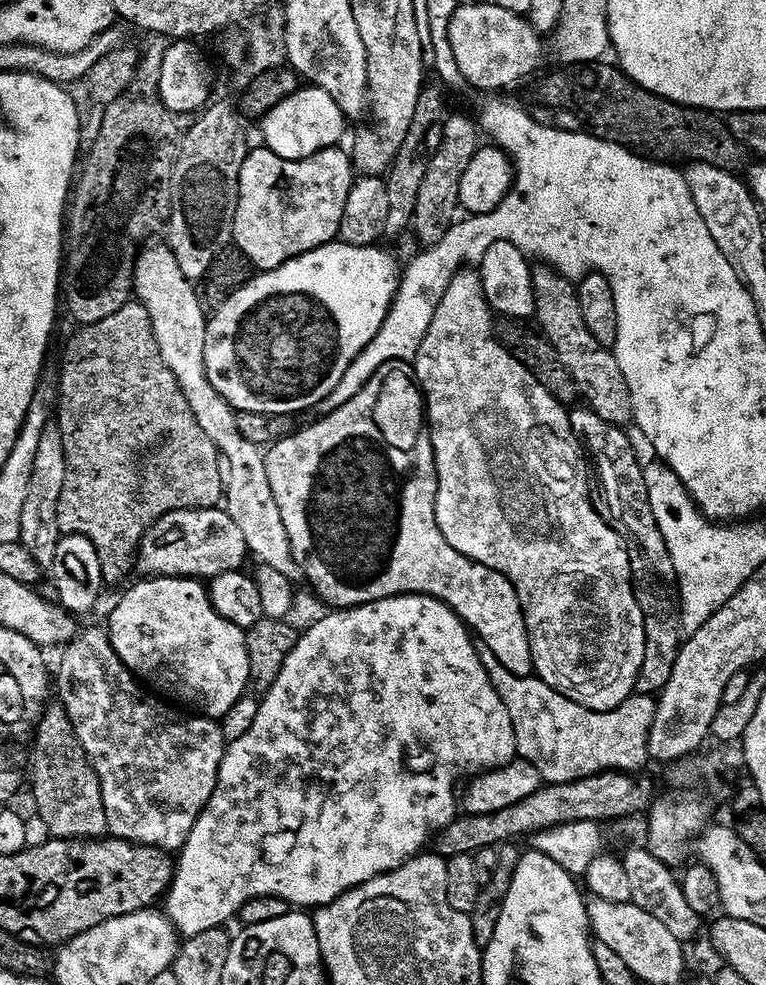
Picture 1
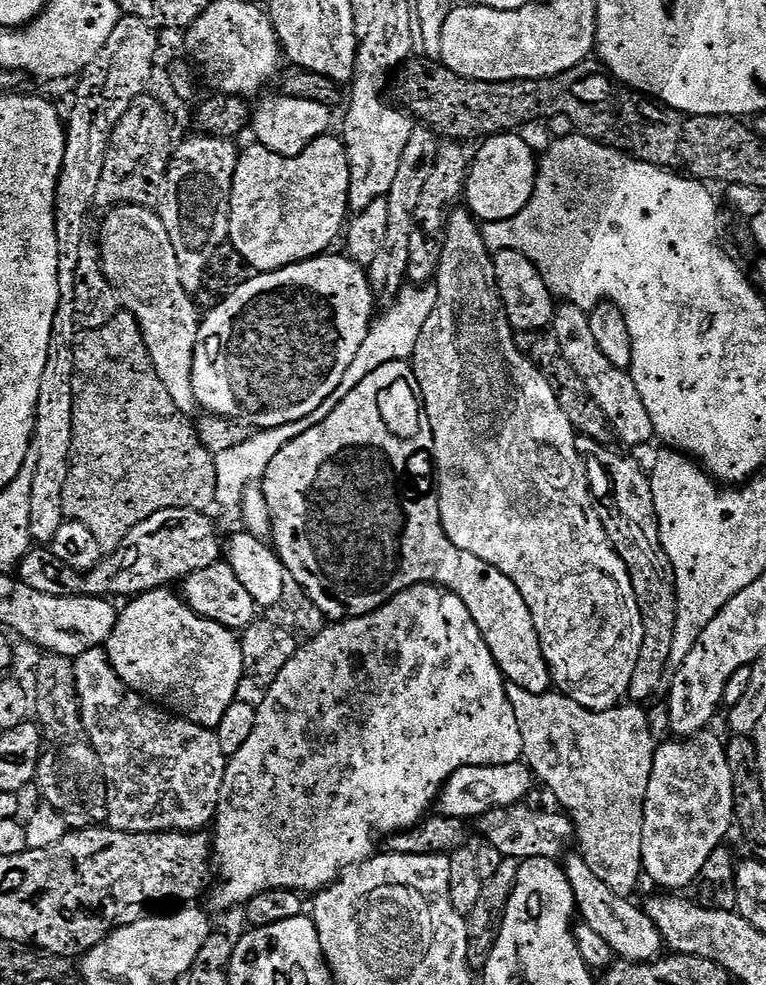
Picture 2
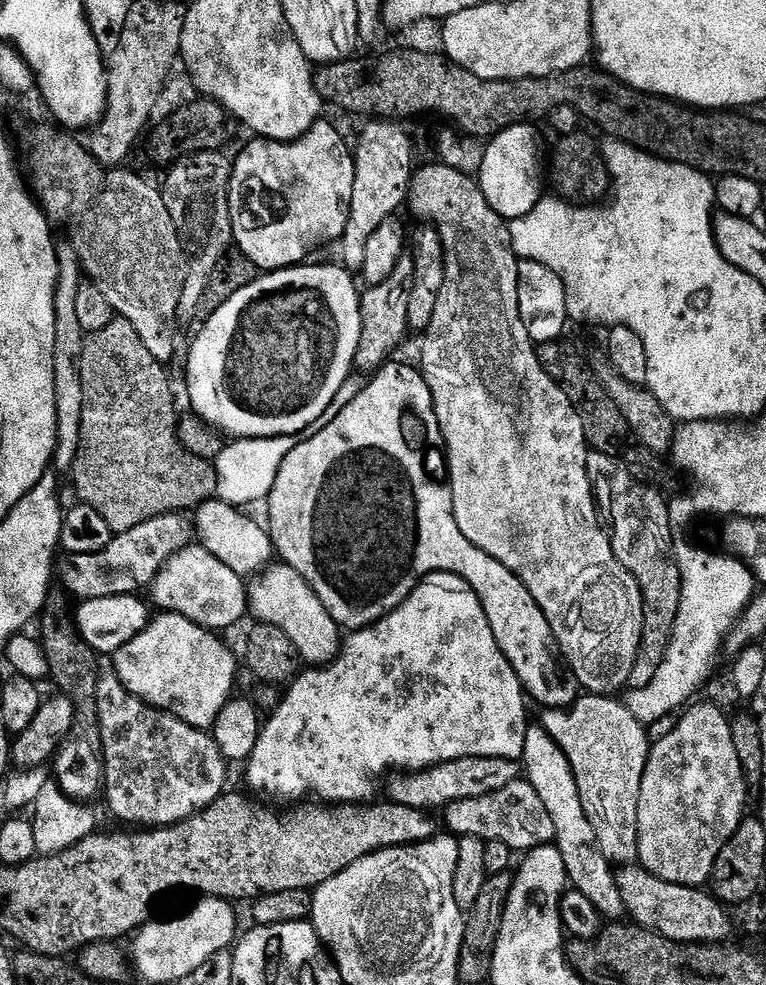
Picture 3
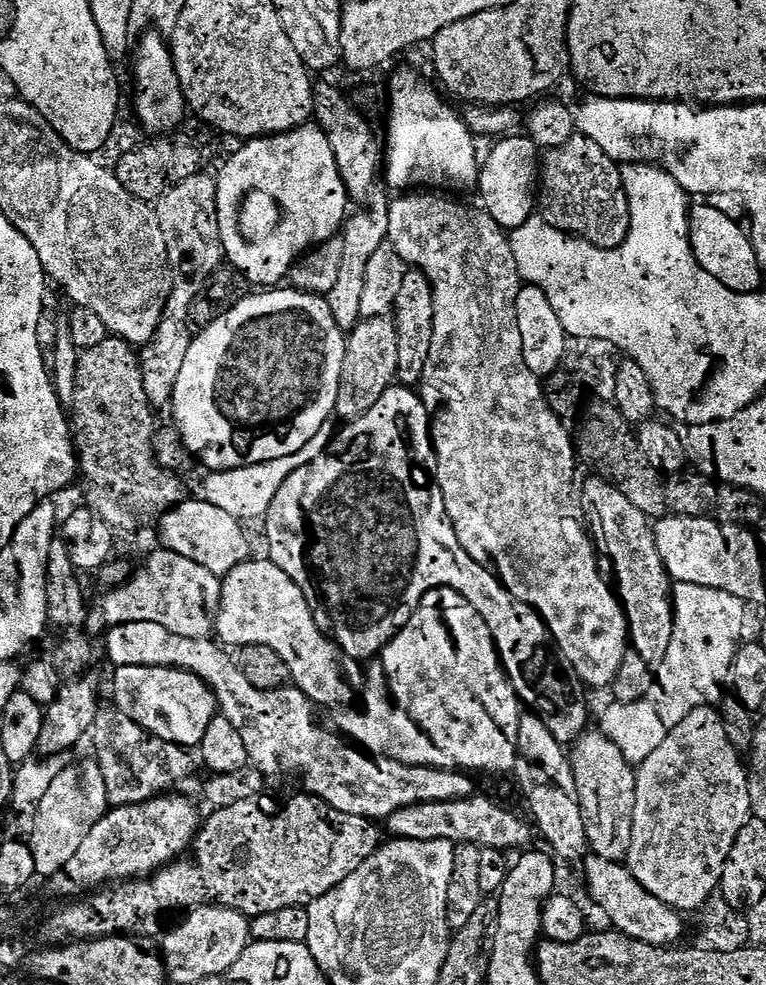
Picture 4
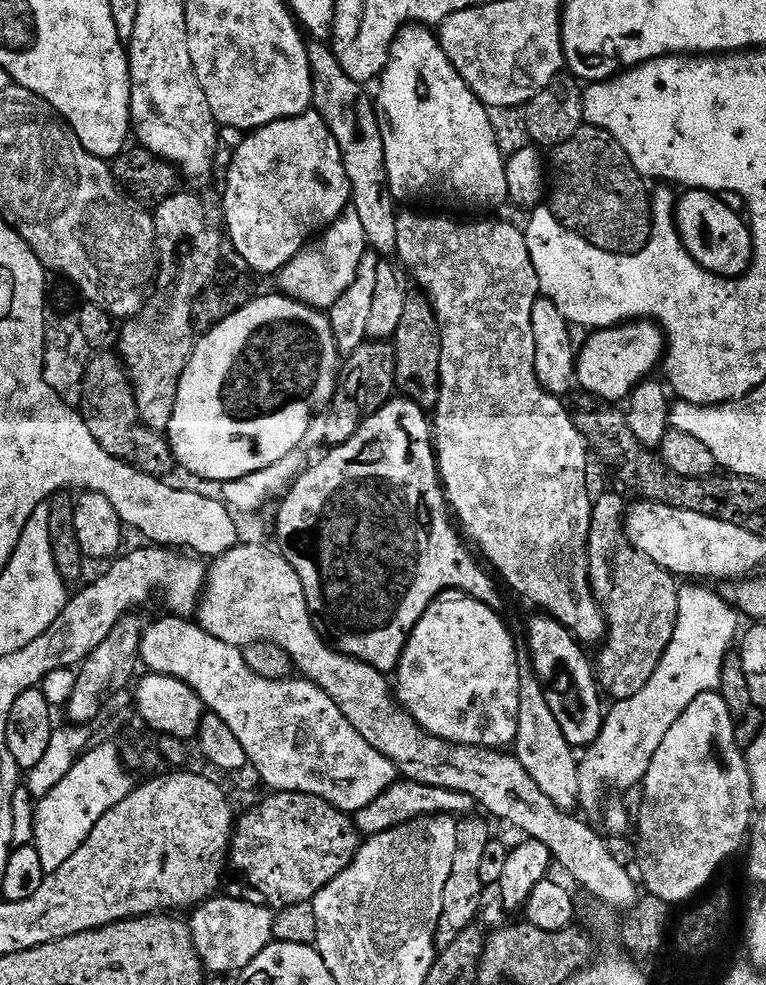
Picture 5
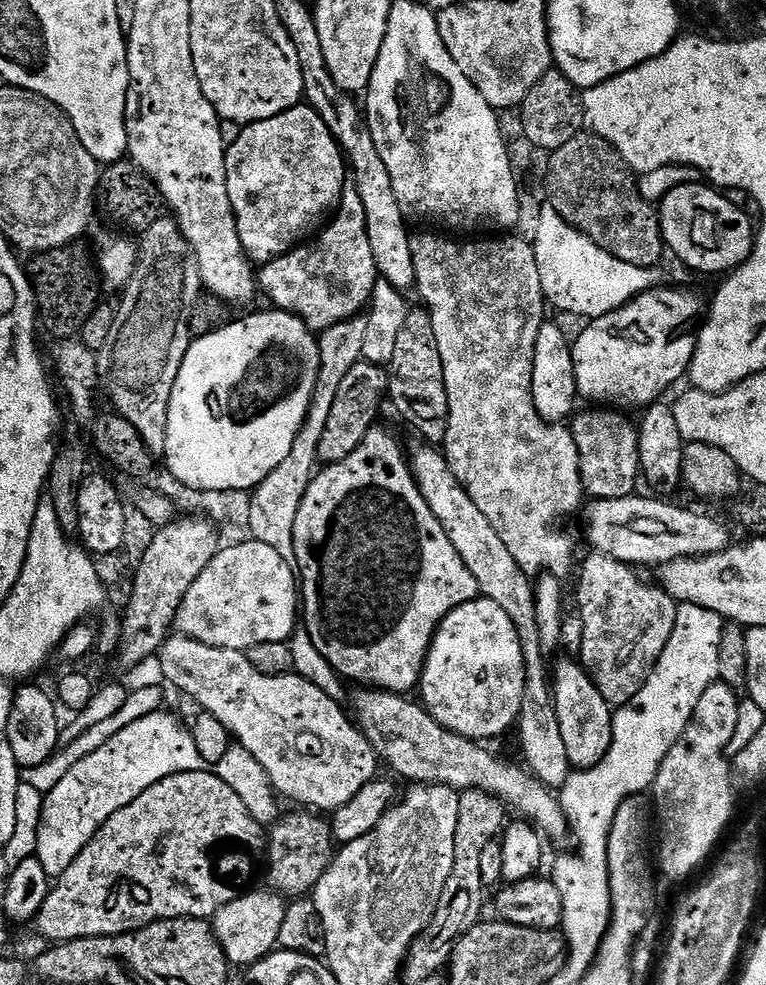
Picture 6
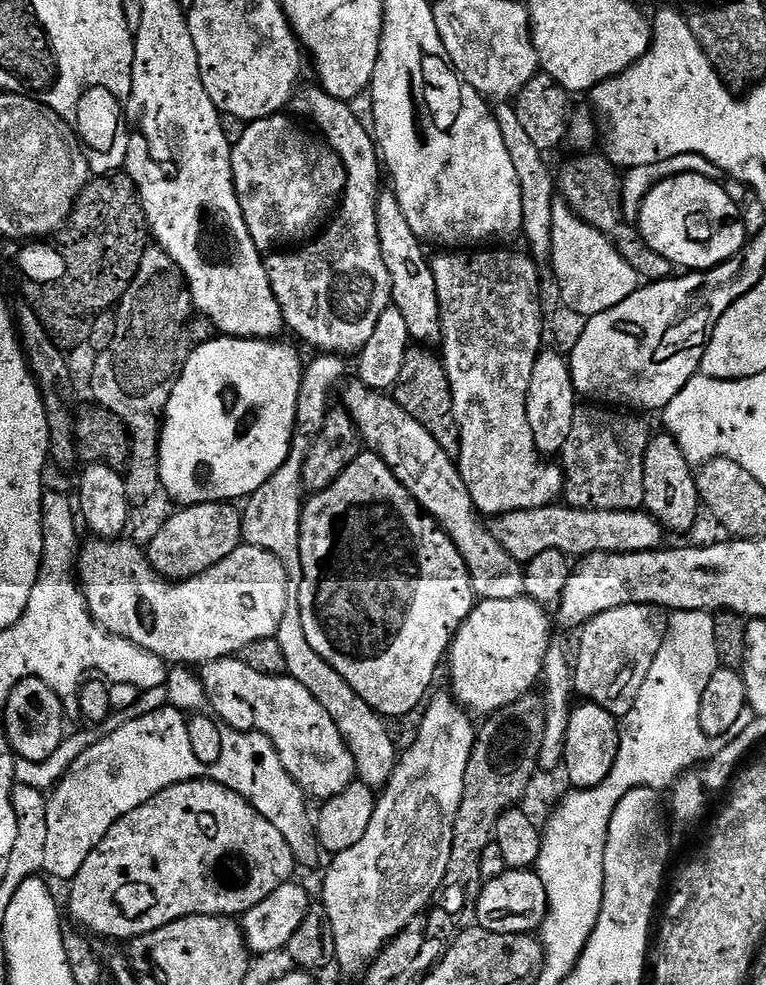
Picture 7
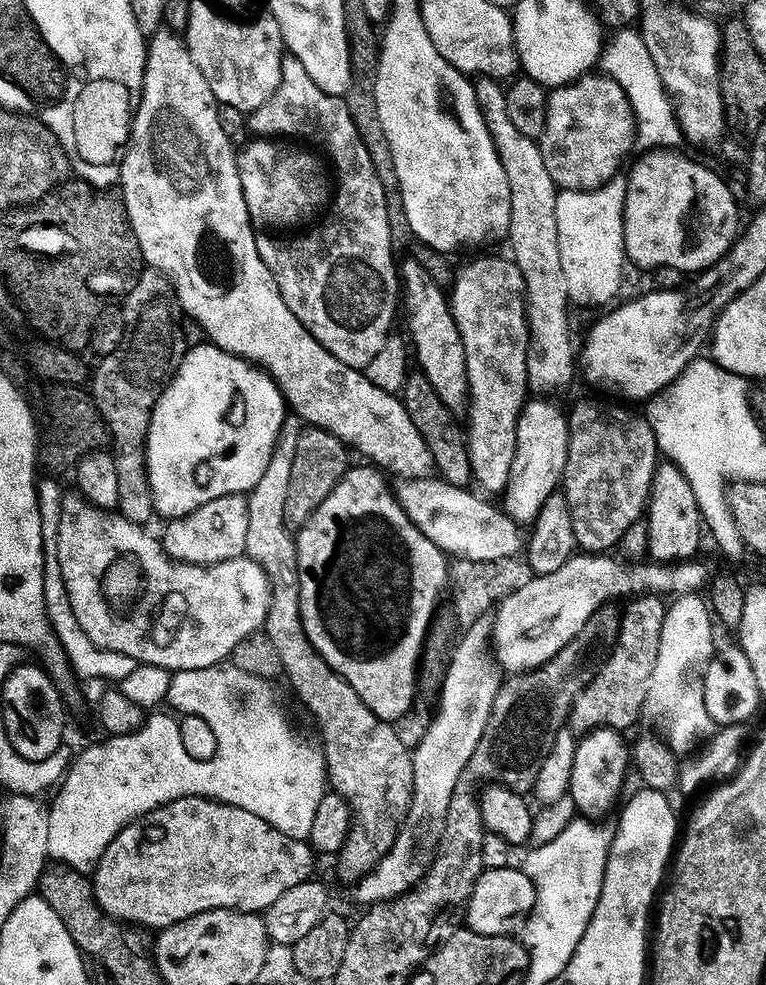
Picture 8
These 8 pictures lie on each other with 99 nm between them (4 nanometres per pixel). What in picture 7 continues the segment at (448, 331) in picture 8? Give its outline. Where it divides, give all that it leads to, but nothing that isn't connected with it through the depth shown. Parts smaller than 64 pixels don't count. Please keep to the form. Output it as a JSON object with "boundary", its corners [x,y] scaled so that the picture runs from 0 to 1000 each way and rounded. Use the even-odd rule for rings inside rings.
{"boundary":[[[501,193],[491,201],[491,220],[493,221],[493,246],[499,250],[499,266],[504,266],[504,274],[512,283],[512,309],[520,314],[530,325],[530,333],[537,344],[543,347],[569,345],[574,339],[574,312],[572,298],[567,290],[567,280],[560,261],[554,261],[555,253],[551,245],[543,241],[540,234],[535,234],[535,225],[525,217],[525,209],[520,205],[516,194]]]}

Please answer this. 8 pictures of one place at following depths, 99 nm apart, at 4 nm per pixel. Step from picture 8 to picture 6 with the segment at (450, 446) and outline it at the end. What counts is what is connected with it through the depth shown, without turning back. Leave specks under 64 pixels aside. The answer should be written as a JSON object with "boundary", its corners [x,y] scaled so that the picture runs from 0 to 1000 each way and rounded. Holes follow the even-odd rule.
{"boundary":[[[537,314],[525,335],[518,342],[513,365],[508,369],[507,404],[513,408],[523,424],[530,426],[563,452],[576,452],[586,432],[586,405],[582,403],[577,363],[572,354],[572,343],[568,342],[564,321],[557,314]]]}

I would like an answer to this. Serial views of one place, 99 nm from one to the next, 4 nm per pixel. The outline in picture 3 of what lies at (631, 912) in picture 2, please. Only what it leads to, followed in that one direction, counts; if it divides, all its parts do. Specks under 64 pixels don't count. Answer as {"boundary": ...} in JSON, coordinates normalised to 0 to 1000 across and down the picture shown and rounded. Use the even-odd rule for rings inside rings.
{"boundary":[[[691,738],[685,742],[681,780],[683,783],[684,780],[689,783],[687,792],[701,803],[702,810],[710,816],[722,837],[723,859],[734,869],[738,892],[748,905],[758,909],[785,933],[796,932],[799,934],[795,935],[808,935],[804,933],[813,931],[816,925],[809,906],[804,902],[800,884],[792,877],[795,874],[786,873],[773,859],[775,846],[768,829],[762,826],[762,819],[757,817],[755,798],[742,778],[742,772],[736,769],[735,761],[722,754],[709,738]]]}

